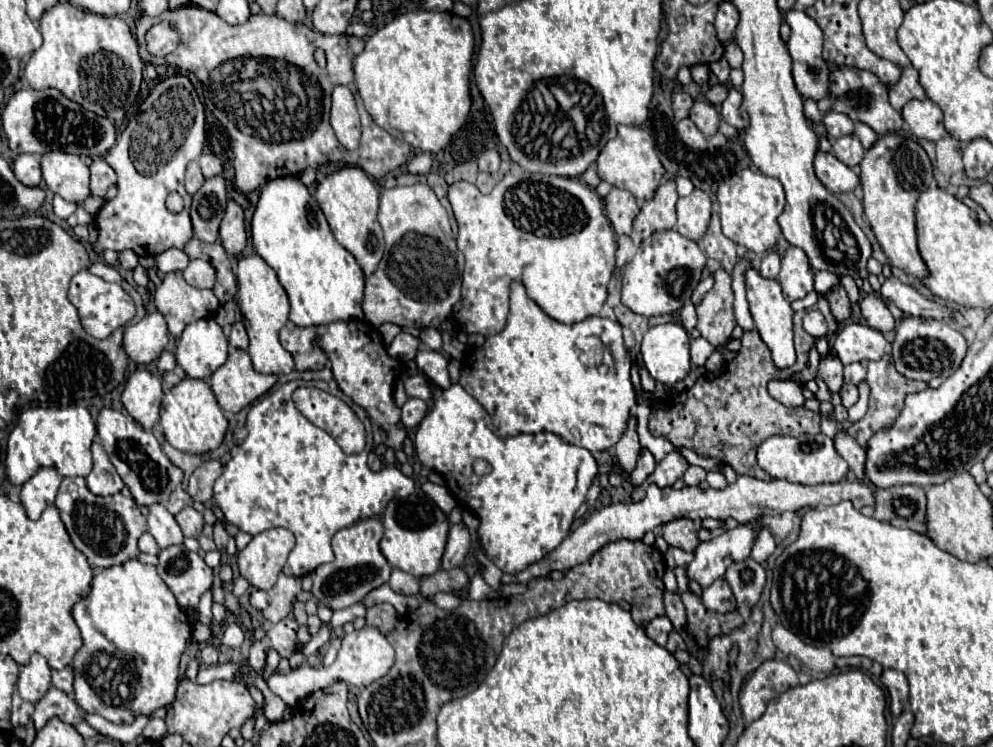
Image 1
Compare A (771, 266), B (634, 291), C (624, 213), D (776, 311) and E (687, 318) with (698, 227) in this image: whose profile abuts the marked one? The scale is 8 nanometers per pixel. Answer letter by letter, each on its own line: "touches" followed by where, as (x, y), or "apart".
A: apart
B: touches (684, 236)
C: apart
D: apart
E: apart

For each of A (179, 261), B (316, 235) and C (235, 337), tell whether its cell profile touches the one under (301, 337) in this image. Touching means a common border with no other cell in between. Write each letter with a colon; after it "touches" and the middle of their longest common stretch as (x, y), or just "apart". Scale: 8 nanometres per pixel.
A: apart
B: touches (303, 326)
C: apart

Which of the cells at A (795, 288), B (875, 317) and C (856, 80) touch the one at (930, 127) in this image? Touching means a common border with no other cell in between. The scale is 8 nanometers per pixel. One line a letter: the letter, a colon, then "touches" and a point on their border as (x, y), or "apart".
A: apart
B: apart
C: touches (903, 119)

